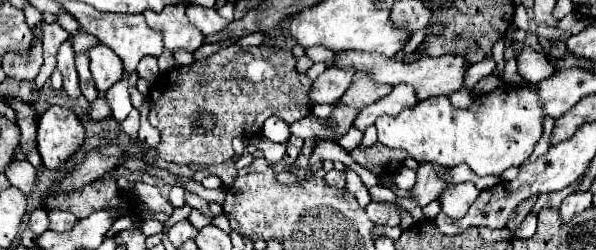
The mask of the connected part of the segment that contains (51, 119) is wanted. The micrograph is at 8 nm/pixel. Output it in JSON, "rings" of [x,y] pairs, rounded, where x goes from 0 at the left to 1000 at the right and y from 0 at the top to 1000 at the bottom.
{"rings":[[[84,420],[64,476],[64,604],[81,676],[97,676],[141,564],[141,508],[121,436]]]}

